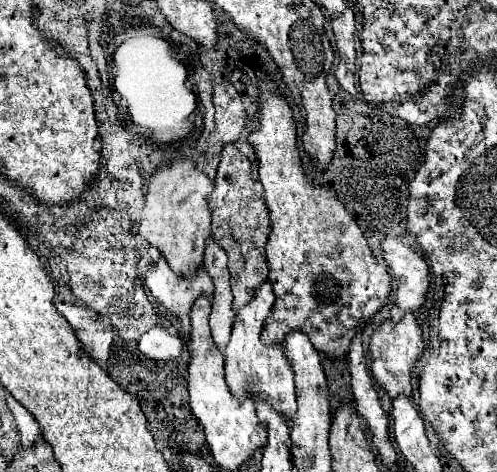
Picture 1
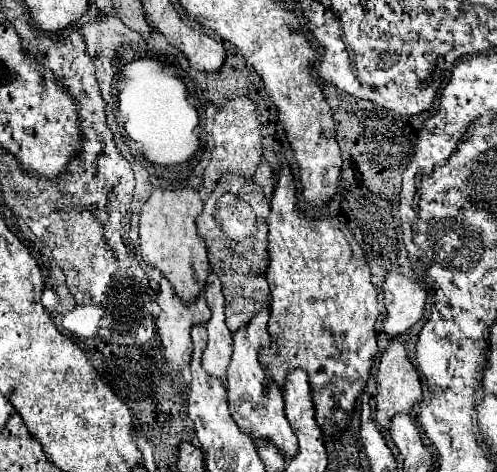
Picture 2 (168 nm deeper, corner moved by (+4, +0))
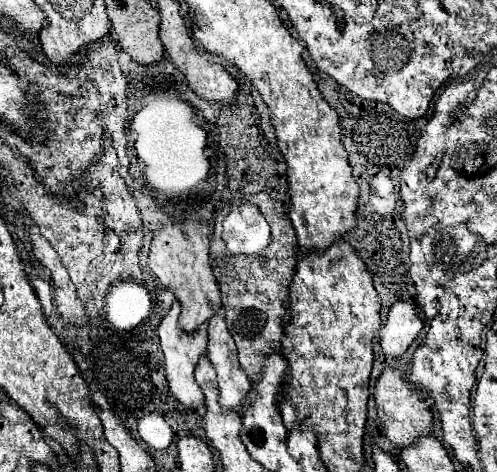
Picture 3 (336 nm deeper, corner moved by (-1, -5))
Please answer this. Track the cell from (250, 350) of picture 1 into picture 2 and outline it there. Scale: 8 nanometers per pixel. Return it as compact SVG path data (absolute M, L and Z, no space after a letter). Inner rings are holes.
M259 311L249 323L239 327L233 333L233 355L227 367L227 393L229 393L229 409L233 419L239 423L241 431L259 437L269 439L279 447L283 455L295 455L297 453L297 437L291 429L291 423L285 417L285 403L283 403L283 391L281 387L271 379L267 369L259 363L257 353L261 347L269 345L267 335L267 321L269 311Z

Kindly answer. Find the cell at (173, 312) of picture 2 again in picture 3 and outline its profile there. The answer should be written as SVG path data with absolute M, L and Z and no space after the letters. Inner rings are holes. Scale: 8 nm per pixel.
M174 302L170 312L166 314L166 318L160 322L158 326L158 338L160 338L160 346L164 352L164 368L166 368L166 380L170 386L170 392L174 394L174 398L184 404L186 408L196 410L198 406L204 406L204 394L200 390L200 386L194 380L194 370L196 364L200 360L202 354L206 354L206 324L200 326L194 334L186 334L184 330L178 328L178 314L180 314L180 304Z

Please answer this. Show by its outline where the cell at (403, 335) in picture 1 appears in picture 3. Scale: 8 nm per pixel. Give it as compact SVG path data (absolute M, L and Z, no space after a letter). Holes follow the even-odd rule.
M394 366L386 368L378 378L374 398L382 428L386 436L392 440L392 444L398 444L398 448L406 448L408 444L414 444L420 436L432 436L434 426L432 426L430 406L420 398L418 390L414 390L412 386L408 386L406 380L402 380L402 372L396 370Z

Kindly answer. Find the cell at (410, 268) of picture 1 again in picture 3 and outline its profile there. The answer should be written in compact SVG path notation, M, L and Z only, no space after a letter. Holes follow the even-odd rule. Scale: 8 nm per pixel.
M398 302L388 310L386 324L380 328L380 346L382 354L398 360L408 346L416 340L424 320L416 314L416 308L408 302Z

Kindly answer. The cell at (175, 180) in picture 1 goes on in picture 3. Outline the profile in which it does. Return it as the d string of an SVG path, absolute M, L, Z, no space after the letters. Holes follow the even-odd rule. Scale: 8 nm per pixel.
M182 222L166 226L154 236L152 250L148 256L150 270L166 288L174 292L176 300L180 302L182 312L178 324L188 334L206 324L222 308L220 286L212 272L214 260L210 258L210 234L212 228L202 222Z

